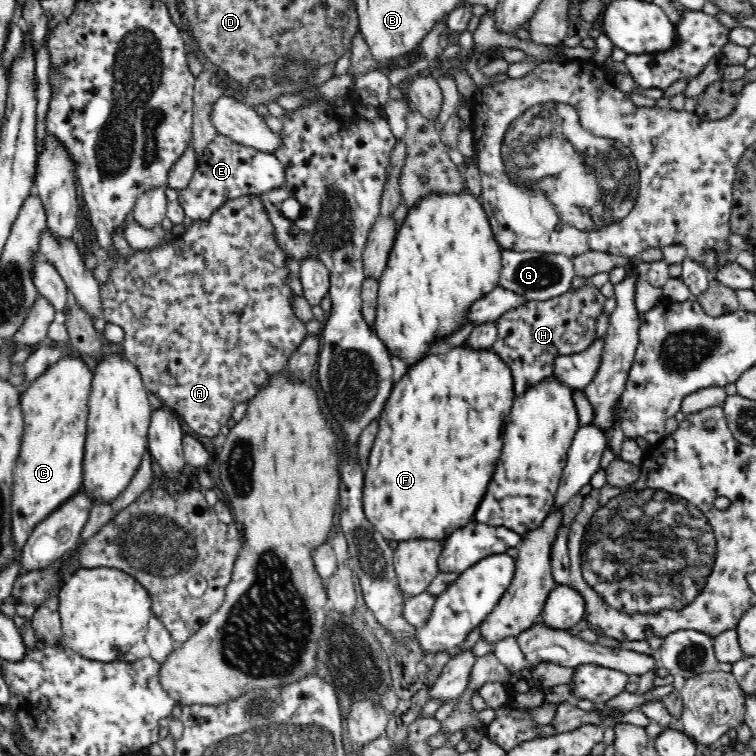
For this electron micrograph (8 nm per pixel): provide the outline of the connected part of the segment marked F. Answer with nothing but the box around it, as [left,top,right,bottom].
[363,343,514,541]

